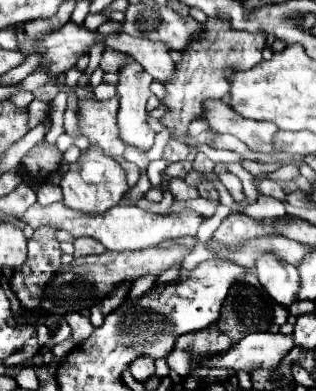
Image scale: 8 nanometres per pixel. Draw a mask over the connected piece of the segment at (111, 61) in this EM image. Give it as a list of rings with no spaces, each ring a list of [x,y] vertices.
[[[105,49],[103,59],[101,59],[101,67],[105,73],[117,73],[123,67],[123,63],[127,63],[127,57],[129,57],[127,53]]]

